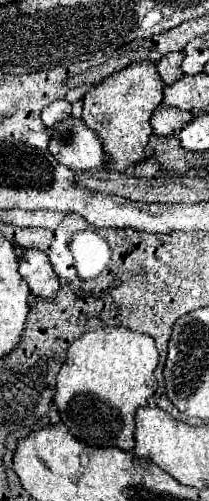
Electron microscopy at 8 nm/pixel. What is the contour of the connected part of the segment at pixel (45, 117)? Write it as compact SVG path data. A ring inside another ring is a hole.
M66 100L52 102L50 106L44 108L44 112L40 112L40 118L42 118L44 126L48 126L48 128L52 128L56 122L60 122L68 116L72 116L72 106Z

